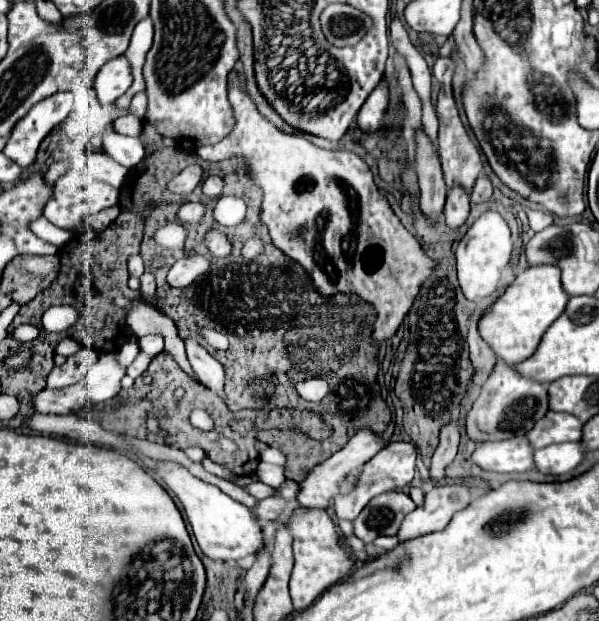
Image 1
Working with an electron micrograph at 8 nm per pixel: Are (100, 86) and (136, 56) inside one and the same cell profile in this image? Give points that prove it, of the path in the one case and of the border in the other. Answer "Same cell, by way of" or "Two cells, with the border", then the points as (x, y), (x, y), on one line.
Two cells, with the border (116, 103), (119, 97), (127, 93), (133, 82), (129, 62), (125, 59), (124, 55)

